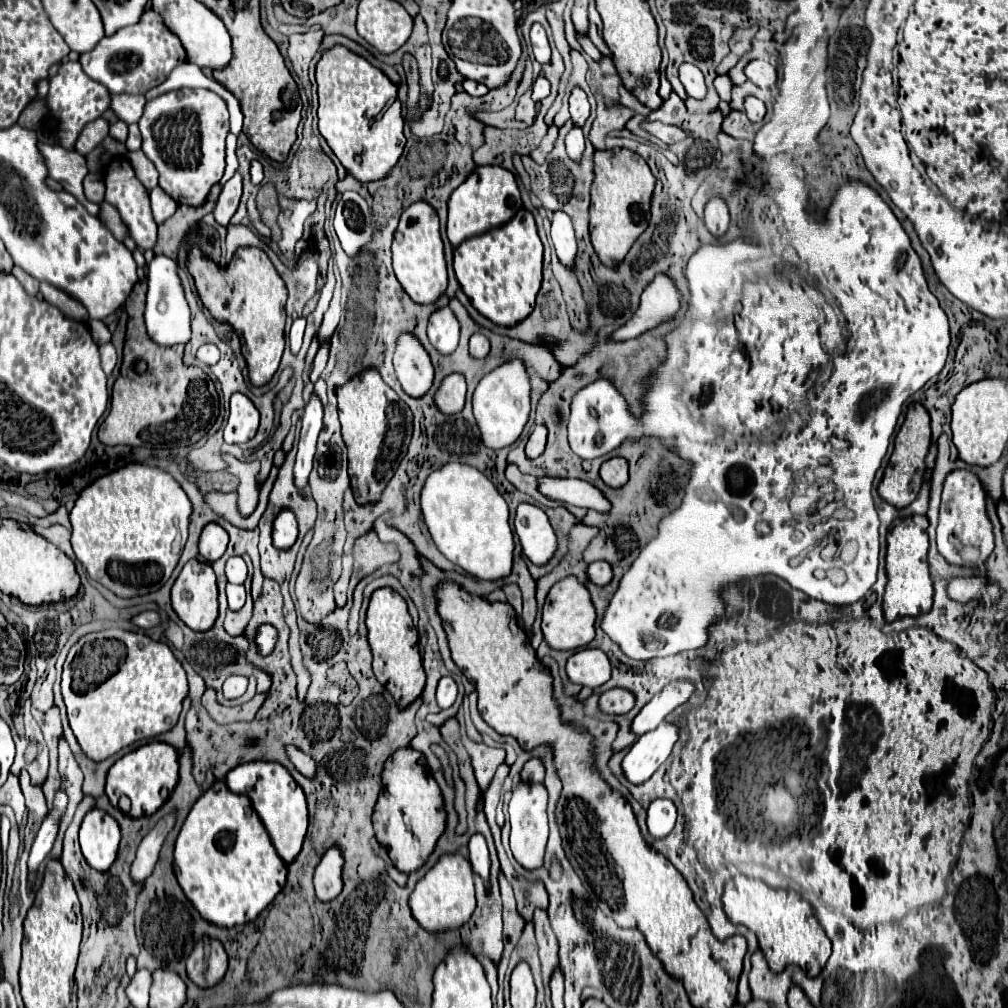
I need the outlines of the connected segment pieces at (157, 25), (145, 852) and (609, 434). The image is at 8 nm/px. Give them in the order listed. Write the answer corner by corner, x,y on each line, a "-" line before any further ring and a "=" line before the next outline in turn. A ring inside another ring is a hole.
147,9
137,25
117,31
111,37
103,37
93,51
81,53
79,63
83,71
97,83
103,83
109,93
133,93
145,95
149,89
157,87
167,79
167,75
183,63
185,51
177,37
161,23
153,9
=
169,813
169,815
165,815
165,817
155,825
155,829
149,831
149,833
145,835
145,839
141,841
141,845
139,845
139,849
137,849
137,857
135,857
133,867
131,867
131,871
133,871
131,877
133,877
137,883
143,883
143,881
151,875
151,871
153,871
153,867
155,867
155,863
157,863
161,845
163,845
163,841
165,841
167,833
173,829
173,825
175,825
175,813
=
599,379
587,385
585,389
581,389
573,397
571,417
569,417
569,445
573,453
579,455
581,459
595,459
617,449
627,437
633,437
637,429
633,429
633,417
625,405
627,405
625,399
607,379

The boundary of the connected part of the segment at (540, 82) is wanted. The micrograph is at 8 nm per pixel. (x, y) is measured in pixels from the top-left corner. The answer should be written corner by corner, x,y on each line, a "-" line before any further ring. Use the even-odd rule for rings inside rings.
539,77
539,79
535,81
535,85
533,85
533,101
539,103
539,101
545,99
549,93
551,93
551,85
549,85
549,81
547,81
545,77

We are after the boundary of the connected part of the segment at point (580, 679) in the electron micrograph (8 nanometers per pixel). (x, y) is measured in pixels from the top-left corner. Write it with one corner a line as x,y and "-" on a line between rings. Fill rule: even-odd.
581,649
567,661
567,675
573,683
599,687
611,677
611,663
601,649

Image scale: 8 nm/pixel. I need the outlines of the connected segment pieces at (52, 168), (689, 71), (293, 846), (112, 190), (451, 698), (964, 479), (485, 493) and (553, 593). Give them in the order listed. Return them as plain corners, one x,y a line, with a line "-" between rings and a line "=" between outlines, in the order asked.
42,141
39,150
45,159
50,178
60,182
64,190
75,195
87,207
87,211
101,211
101,205
87,201
84,195
83,180
88,174
84,156
76,150
67,151
58,145
49,145
=
681,65
679,69
679,79
685,87
685,93
693,99
703,99
707,95
707,87
705,87
705,79
703,79
703,73
695,67
695,65
=
251,761
251,763
243,763
243,765
237,765
235,769
231,769
231,773
225,777
225,783
233,793
243,793
251,799
251,803
253,803
259,819
263,821
279,857
285,863
291,863
303,847
303,839
305,839
307,825
309,825
309,811
307,811
305,793
295,783
291,773
279,763
=
115,157
107,165
107,169
105,169
105,185
107,185
105,201
119,209
121,219
129,225
131,237
135,239
137,247
143,249
143,251
153,249
153,245
157,241
157,225
153,221
153,213
151,213
151,205
149,205
149,193
141,185
141,181
135,177
135,171
133,171
133,167
129,165
129,161
125,157
=
443,677
437,687
437,703
441,709
449,709
457,699
457,683
453,677
=
955,469
947,475
941,495
941,511
937,525
937,549
953,565
979,567
993,553
993,525
985,511
985,491
977,475
967,469
=
447,463
433,471
421,491
421,509
437,549
451,563
483,581
511,575
515,541
509,525
509,507
481,471
463,463
=
571,575
551,587
545,609
543,609
541,629
543,629
545,641
553,649
577,649
577,647
585,647
587,643
593,641
595,619
597,619
597,613
595,613
595,605
591,601
589,589
577,577

